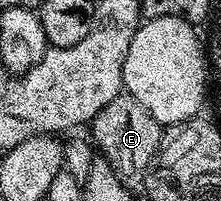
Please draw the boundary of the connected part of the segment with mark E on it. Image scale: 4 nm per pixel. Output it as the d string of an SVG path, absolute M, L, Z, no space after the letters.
M120 92L89 124L90 137L98 153L107 159L115 169L115 175L128 184L139 184L151 166L151 161L159 153L159 143L163 141L164 127L156 120L132 94Z

